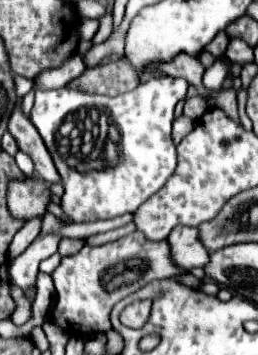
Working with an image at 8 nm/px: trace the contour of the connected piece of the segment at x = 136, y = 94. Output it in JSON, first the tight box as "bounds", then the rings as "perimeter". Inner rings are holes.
{"bounds":[16,76,188,222],"perimeter":[[[16,76],[16,92],[18,92],[18,96],[26,96],[30,90],[34,92],[34,108],[32,108],[32,112],[30,112],[30,120],[32,120],[32,124],[36,126],[36,130],[38,130],[38,134],[42,136],[42,140],[44,140],[44,144],[46,144],[46,148],[48,148],[48,152],[52,154],[52,160],[54,160],[54,164],[56,164],[56,168],[58,168],[58,172],[60,172],[60,176],[62,176],[62,182],[64,182],[64,196],[62,196],[62,210],[72,218],[72,222],[92,222],[92,220],[106,220],[106,218],[116,218],[116,216],[122,216],[122,214],[126,214],[126,212],[136,212],[138,210],[138,206],[140,204],[144,204],[150,196],[154,196],[160,188],[162,188],[162,184],[166,184],[166,180],[174,174],[174,170],[176,170],[176,144],[172,142],[172,136],[170,136],[170,132],[172,132],[172,120],[174,120],[174,108],[176,108],[176,104],[180,102],[180,100],[184,100],[186,98],[186,92],[188,92],[188,82],[184,80],[184,78],[168,78],[168,76],[160,76],[160,78],[152,78],[152,80],[148,80],[148,82],[142,82],[134,92],[126,92],[126,94],[120,94],[120,96],[102,96],[102,94],[90,94],[90,92],[84,92],[84,90],[78,90],[78,88],[70,88],[70,86],[64,86],[64,88],[52,88],[52,90],[44,90],[44,88],[38,88],[38,90],[34,90],[34,80],[30,80],[30,78],[22,78],[22,76]],[[116,128],[118,128],[118,132],[120,132],[120,140],[118,140],[118,162],[114,162],[112,160],[112,152],[110,152],[110,144],[116,144]]]}

